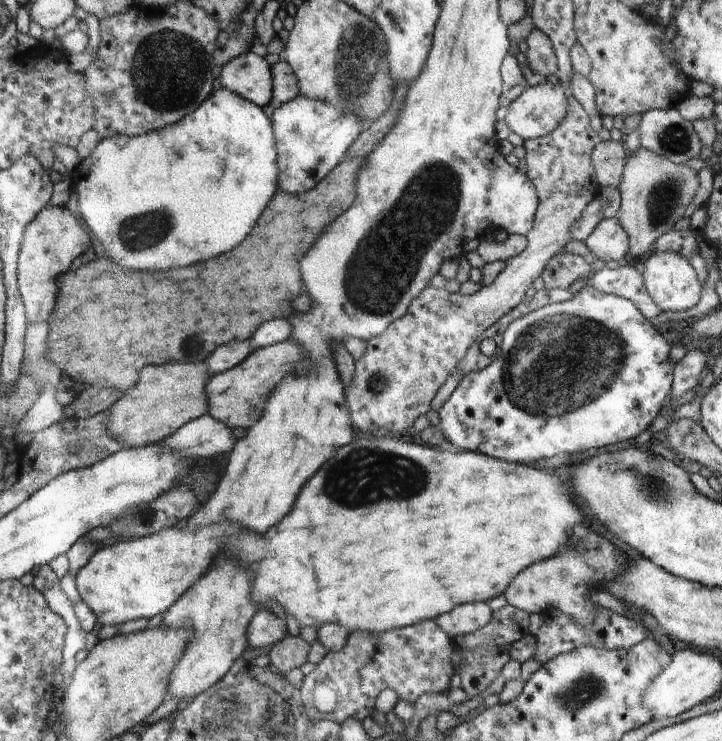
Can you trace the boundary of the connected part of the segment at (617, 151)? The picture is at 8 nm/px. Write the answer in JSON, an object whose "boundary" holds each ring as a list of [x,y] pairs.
{"boundary":[[[600,141],[591,154],[599,186],[619,188],[628,150],[623,141]]]}

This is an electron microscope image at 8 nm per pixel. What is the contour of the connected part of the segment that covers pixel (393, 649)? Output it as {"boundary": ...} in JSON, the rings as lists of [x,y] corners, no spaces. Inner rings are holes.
{"boundary":[[[434,620],[423,622],[384,632],[352,632],[349,633],[342,650],[327,654],[316,664],[310,674],[304,675],[299,688],[306,716],[312,722],[318,720],[336,720],[342,724],[348,718],[371,716],[375,708],[375,700],[384,689],[392,689],[400,700],[414,702],[422,694],[448,690],[448,666],[450,664],[452,644],[450,638]],[[327,684],[335,690],[337,702],[328,713],[322,713],[314,705],[314,687]]]}

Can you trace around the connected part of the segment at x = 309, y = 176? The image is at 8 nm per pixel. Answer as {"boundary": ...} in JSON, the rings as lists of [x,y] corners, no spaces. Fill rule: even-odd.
{"boundary":[[[298,95],[277,106],[272,114],[279,158],[279,190],[302,194],[316,187],[345,158],[352,142],[368,125],[356,114],[340,112],[328,102]]]}

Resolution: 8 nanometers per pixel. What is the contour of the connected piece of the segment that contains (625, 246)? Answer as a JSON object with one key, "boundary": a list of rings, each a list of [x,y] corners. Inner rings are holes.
{"boundary":[[[618,216],[602,219],[586,237],[584,244],[594,254],[593,259],[600,258],[606,263],[628,257],[630,250],[628,234],[622,228]]]}

